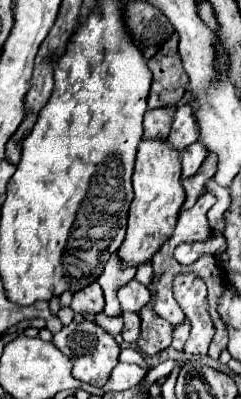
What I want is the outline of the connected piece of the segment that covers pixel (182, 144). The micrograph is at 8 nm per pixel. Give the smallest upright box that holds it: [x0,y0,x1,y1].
[167,104,199,152]

